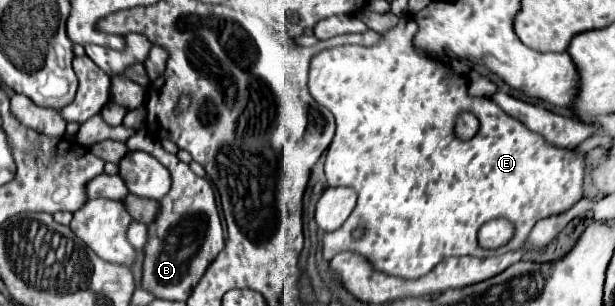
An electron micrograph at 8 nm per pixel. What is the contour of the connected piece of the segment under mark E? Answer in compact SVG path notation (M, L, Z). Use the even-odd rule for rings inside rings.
M400 17L400 23L386 31L382 41L374 47L364 47L364 45L340 45L340 47L332 47L332 49L324 49L322 53L318 53L314 59L312 59L312 65L310 65L310 93L312 97L324 105L326 109L330 109L336 117L336 135L328 147L328 153L326 153L326 163L324 163L324 169L326 169L326 179L328 179L328 185L348 185L352 189L356 189L358 193L358 203L352 211L352 215L344 221L344 225L332 233L326 233L324 239L322 239L322 257L324 261L330 261L336 253L342 253L342 251L350 251L350 253L358 253L362 257L368 259L368 263L372 263L372 267L384 275L390 275L390 277L400 277L400 279L406 279L406 281L412 281L412 279L420 279L424 277L426 273L430 273L440 261L448 259L448 257L462 257L462 255L472 255L472 257L490 257L490 251L486 249L480 249L478 247L478 241L476 241L476 233L478 229L486 223L486 215L500 215L500 217L506 217L510 219L514 225L516 225L516 235L514 239L504 245L502 249L494 251L496 255L500 253L508 253L508 251L518 251L518 249L524 249L526 245L526 239L528 239L528 233L530 229L534 227L536 221L540 219L546 219L546 217L552 217L552 215L560 215L564 211L568 211L572 205L577 203L583 196L583 183L585 178L585 156L584 153L578 153L578 151L568 151L568 149L560 149L560 147L554 147L550 143L544 141L542 135L526 129L518 119L510 117L508 113L504 113L492 99L478 99L478 97L470 97L466 93L466 79L462 75L452 75L442 63L430 59L430 57L420 57L414 53L414 47L412 47L412 37L414 33L418 31L418 25L410 19L410 17ZM460 113L472 113L480 119L480 129L478 133L468 139L468 141L462 141L456 137L454 133L454 125L456 125L456 117ZM356 227L364 227L364 237L362 239L352 239L352 231Z

